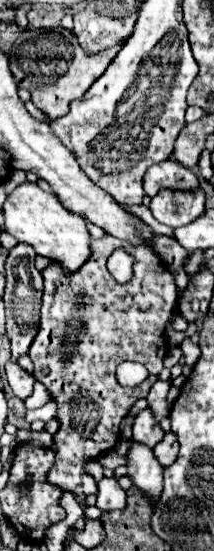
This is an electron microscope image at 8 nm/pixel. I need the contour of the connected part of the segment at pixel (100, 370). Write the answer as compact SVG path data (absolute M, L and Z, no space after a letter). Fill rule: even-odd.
M106 235L106 237L102 237L102 239L98 239L98 241L92 241L92 257L84 263L84 267L80 269L80 271L76 271L74 275L70 275L70 277L66 277L64 273L62 273L62 269L60 269L60 265L58 263L50 263L44 271L42 271L42 275L44 275L44 305L42 305L42 321L40 321L40 331L38 331L38 335L36 335L36 339L34 339L34 343L32 343L32 347L30 347L30 359L34 361L34 379L36 381L40 381L40 383L44 383L46 387L48 387L48 391L52 393L52 395L56 395L56 403L58 403L58 421L60 421L60 431L54 435L54 445L56 445L56 461L54 461L54 467L46 473L46 481L48 483L54 483L56 487L60 487L60 489L64 489L64 491L72 491L72 493L84 493L84 495L96 495L98 493L98 483L94 481L94 477L86 471L86 463L88 461L92 461L92 459L96 459L96 457L100 457L104 451L110 451L110 449L114 449L116 447L116 443L118 443L118 439L120 439L120 433L118 433L118 427L120 427L120 421L126 417L126 413L130 411L130 407L138 401L138 399L144 399L146 395L148 395L148 391L150 391L150 387L158 381L158 373L162 371L162 359L164 359L164 355L166 355L166 351L168 351L168 347L166 347L166 339L164 339L164 329L166 329L166 325L168 325L168 321L170 321L170 317L172 317L172 311L174 311L174 305L176 305L176 297L178 297L178 289L176 289L176 283L174 283L174 275L170 275L170 271L166 269L166 265L160 261L160 257L150 249L150 247L146 247L146 245L130 245L130 243L124 243L124 241L120 241L120 239L116 239L116 237L112 237L112 235ZM116 249L124 249L128 255L132 255L132 259L134 259L134 275L132 275L132 279L130 279L130 283L126 283L126 285L120 285L110 273L108 273L108 269L106 269L106 261L108 261L108 257L112 255L112 251L116 251ZM122 361L138 361L138 363L142 363L148 371L150 371L150 377L144 381L144 383L140 383L138 387L122 387L122 385L118 385L118 381L116 381L116 377L114 377L114 371L116 371L116 367L122 363Z

